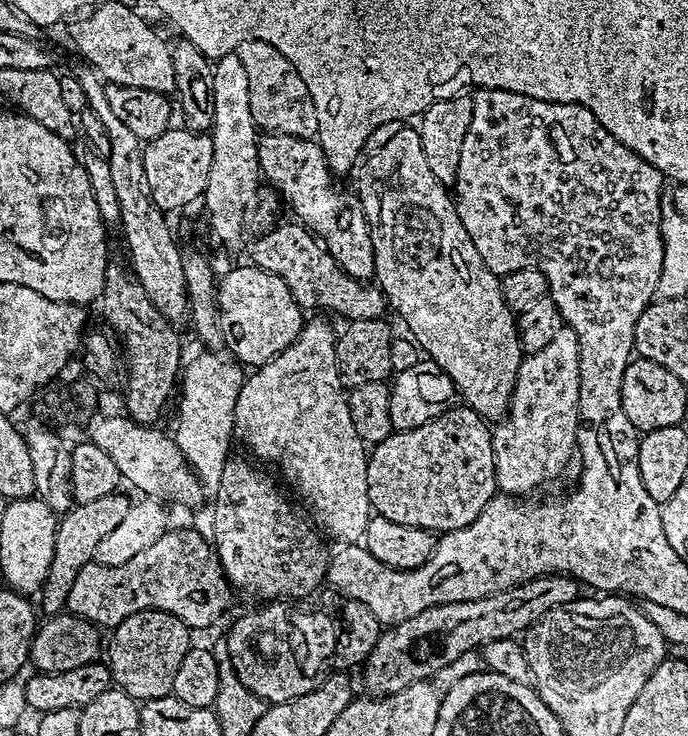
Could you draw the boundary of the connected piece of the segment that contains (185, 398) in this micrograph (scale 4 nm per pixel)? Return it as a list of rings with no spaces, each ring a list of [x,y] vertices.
[[[204,350],[196,355],[189,363],[185,363],[180,376],[180,406],[178,408],[178,420],[176,422],[176,430],[172,432],[173,440],[181,450],[183,457],[186,458],[192,471],[199,479],[200,489],[202,490],[202,506],[193,509],[194,516],[190,520],[190,526],[196,533],[201,534],[204,540],[209,542],[214,538],[215,527],[215,511],[213,503],[216,501],[218,489],[222,482],[222,470],[225,469],[225,464],[230,459],[230,442],[234,438],[235,428],[233,426],[234,406],[237,405],[238,394],[240,388],[246,379],[243,367],[233,359],[222,358],[218,354],[212,353],[212,350]]]

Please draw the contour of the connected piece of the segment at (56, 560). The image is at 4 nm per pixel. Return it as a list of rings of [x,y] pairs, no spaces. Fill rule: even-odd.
[[[115,491],[111,494],[98,498],[97,501],[73,505],[59,520],[54,528],[50,542],[50,555],[48,561],[47,578],[41,583],[38,593],[38,606],[43,615],[59,615],[67,605],[70,588],[75,578],[85,565],[93,561],[94,551],[97,550],[102,538],[110,534],[126,518],[131,499]]]

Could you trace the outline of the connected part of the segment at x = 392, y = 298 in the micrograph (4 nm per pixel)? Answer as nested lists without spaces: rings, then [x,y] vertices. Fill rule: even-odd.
[[[403,126],[398,130],[398,134],[394,134],[381,149],[373,151],[368,157],[369,160],[363,161],[360,172],[360,188],[358,187],[358,195],[362,202],[362,210],[366,210],[366,222],[370,226],[370,238],[374,242],[374,266],[376,274],[375,283],[384,294],[384,299],[398,315],[404,319],[404,324],[409,328],[411,339],[415,340],[421,353],[432,363],[440,367],[440,371],[446,373],[456,387],[459,399],[463,401],[467,407],[472,408],[478,415],[483,416],[485,421],[499,422],[508,415],[508,404],[512,400],[512,391],[514,390],[514,382],[518,374],[518,366],[522,359],[522,351],[520,346],[519,334],[517,332],[517,317],[506,306],[506,302],[502,298],[502,290],[500,289],[500,277],[495,276],[488,269],[486,262],[482,262],[482,254],[478,254],[478,250],[474,250],[474,242],[470,242],[470,234],[466,234],[466,226],[462,226],[462,218],[458,218],[458,210],[456,209],[456,201],[453,193],[449,191],[445,184],[438,182],[438,178],[434,178],[434,174],[430,170],[430,165],[426,162],[426,154],[422,154],[422,138],[419,131],[412,126]]]

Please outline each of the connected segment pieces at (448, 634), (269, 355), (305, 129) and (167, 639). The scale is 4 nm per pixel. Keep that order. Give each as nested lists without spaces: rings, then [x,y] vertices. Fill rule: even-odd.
[[[539,576],[525,584],[507,588],[501,592],[490,594],[486,598],[474,598],[470,602],[450,602],[442,606],[430,606],[430,610],[422,610],[422,614],[414,614],[414,618],[406,618],[406,622],[385,627],[378,638],[378,646],[368,656],[363,665],[364,684],[373,697],[389,696],[411,684],[431,681],[442,670],[442,666],[450,666],[454,658],[462,658],[462,654],[483,649],[484,645],[499,640],[511,640],[527,632],[529,626],[541,620],[550,610],[563,604],[574,602],[582,588],[570,576]]]
[[[255,266],[247,267],[232,268],[219,277],[216,311],[220,317],[222,344],[241,365],[259,366],[282,354],[282,350],[296,341],[304,329],[306,316],[282,278]]]
[[[257,40],[242,42],[236,47],[234,54],[246,70],[250,114],[257,129],[264,132],[281,132],[303,140],[313,139],[318,133],[318,114],[314,110],[310,90],[306,90],[306,82],[302,82],[302,74],[294,70],[292,63],[278,50],[274,50],[274,46]]]
[[[139,612],[111,629],[112,641],[106,644],[106,663],[115,687],[137,702],[160,699],[169,695],[174,686],[174,674],[182,666],[189,648],[193,647],[193,633],[174,614]]]

